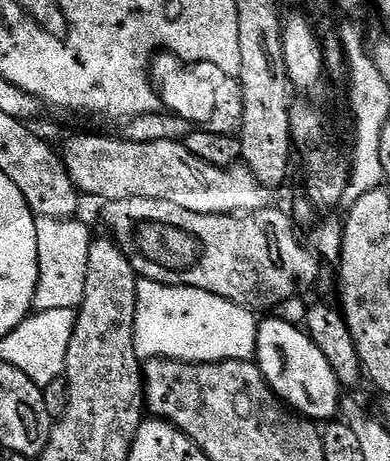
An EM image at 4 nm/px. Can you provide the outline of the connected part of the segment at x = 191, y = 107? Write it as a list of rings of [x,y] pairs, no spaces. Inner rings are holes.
[[[168,53],[152,60],[151,82],[166,112],[183,117],[190,125],[207,125],[211,133],[237,135],[243,113],[240,82],[230,72],[210,63],[186,63]]]

